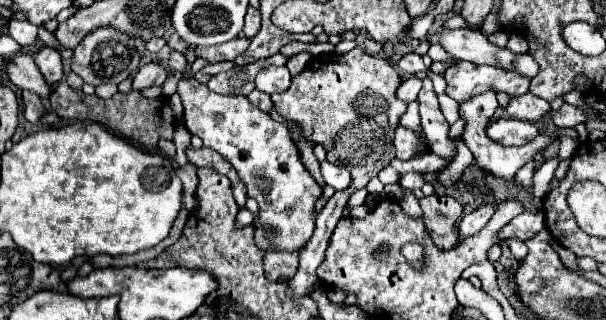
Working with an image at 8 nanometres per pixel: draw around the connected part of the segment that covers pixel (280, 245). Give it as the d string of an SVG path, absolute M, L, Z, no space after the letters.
M179 81L177 93L185 105L185 127L201 137L205 147L223 155L247 185L249 197L259 203L259 215L253 221L255 241L261 251L301 251L315 231L315 201L321 187L309 175L301 161L297 145L283 123L259 111L243 95L219 95L199 81Z

